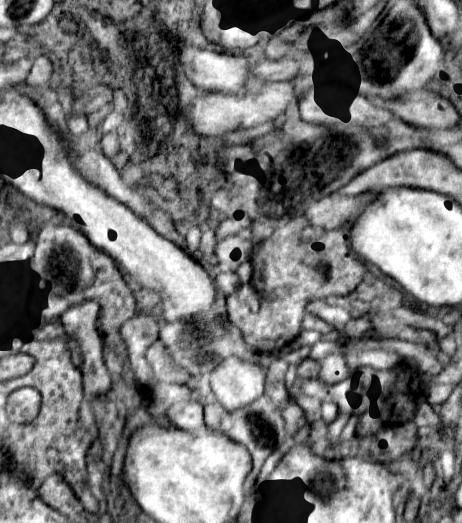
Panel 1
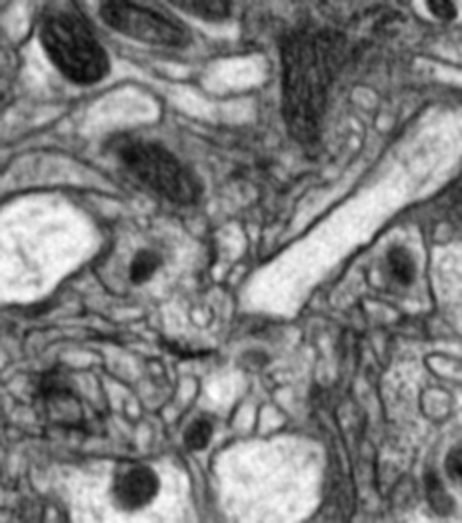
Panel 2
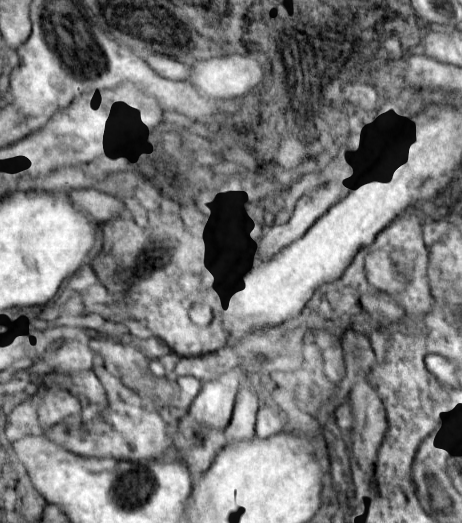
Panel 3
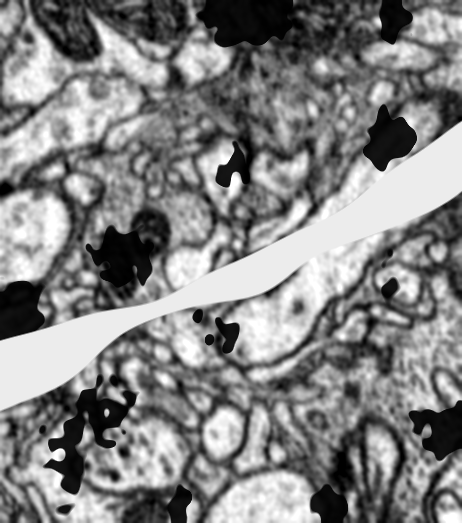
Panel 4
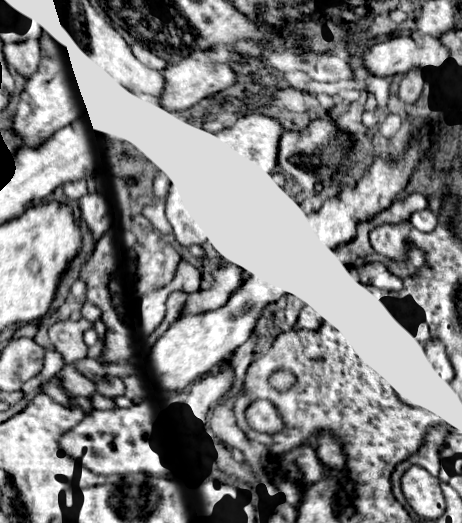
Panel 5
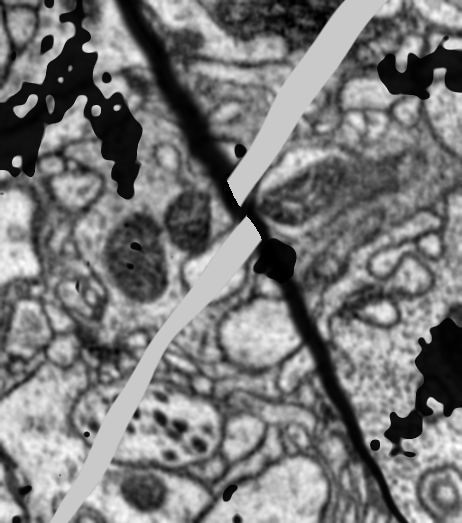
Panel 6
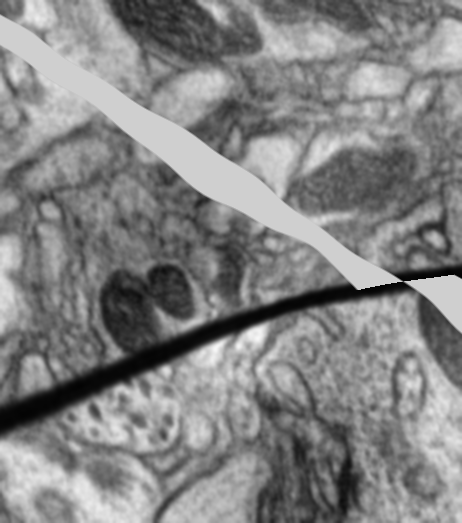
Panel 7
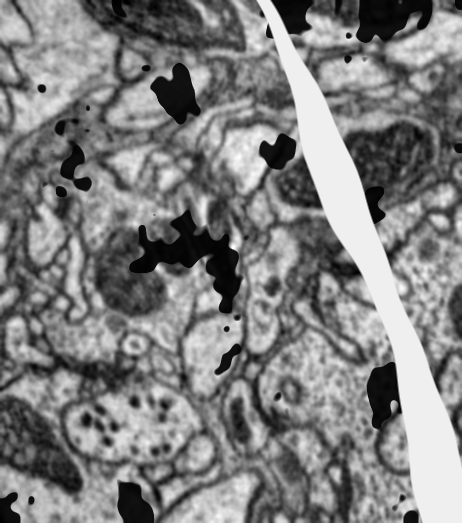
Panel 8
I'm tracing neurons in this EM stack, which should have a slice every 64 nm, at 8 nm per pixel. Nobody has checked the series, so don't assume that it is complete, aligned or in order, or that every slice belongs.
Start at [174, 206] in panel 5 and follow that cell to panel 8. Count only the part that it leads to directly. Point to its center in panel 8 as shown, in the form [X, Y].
[246, 154]

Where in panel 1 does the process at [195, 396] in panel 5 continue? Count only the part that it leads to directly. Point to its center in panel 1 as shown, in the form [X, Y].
[213, 413]

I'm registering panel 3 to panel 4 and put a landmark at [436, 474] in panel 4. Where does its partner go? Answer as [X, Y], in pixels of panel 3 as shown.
[419, 443]

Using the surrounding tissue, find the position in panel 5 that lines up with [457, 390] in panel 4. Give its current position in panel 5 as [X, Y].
[448, 355]

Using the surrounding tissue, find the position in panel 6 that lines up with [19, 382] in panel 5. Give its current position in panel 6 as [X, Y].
[28, 349]

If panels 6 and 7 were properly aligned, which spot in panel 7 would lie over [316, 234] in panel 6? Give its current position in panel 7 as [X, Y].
[330, 226]

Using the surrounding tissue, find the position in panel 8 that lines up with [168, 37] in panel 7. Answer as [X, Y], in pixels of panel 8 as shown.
[155, 33]

